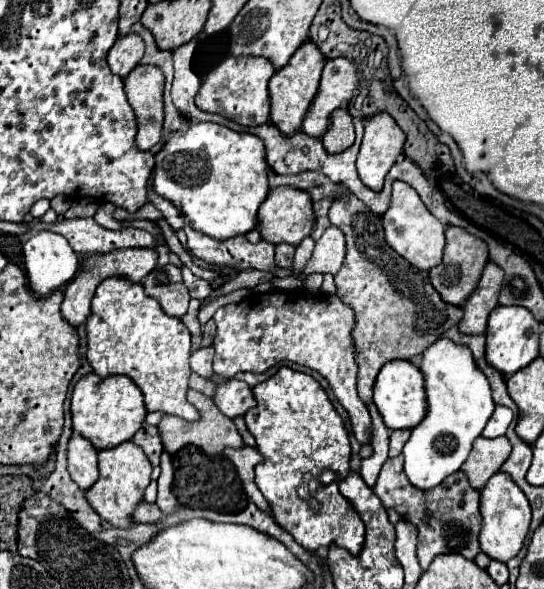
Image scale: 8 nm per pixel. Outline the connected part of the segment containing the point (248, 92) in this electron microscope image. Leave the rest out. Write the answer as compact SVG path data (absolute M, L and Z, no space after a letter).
M226 57L216 69L212 69L196 95L196 107L200 111L218 113L244 127L262 125L270 115L268 81L274 75L274 67L266 57Z

